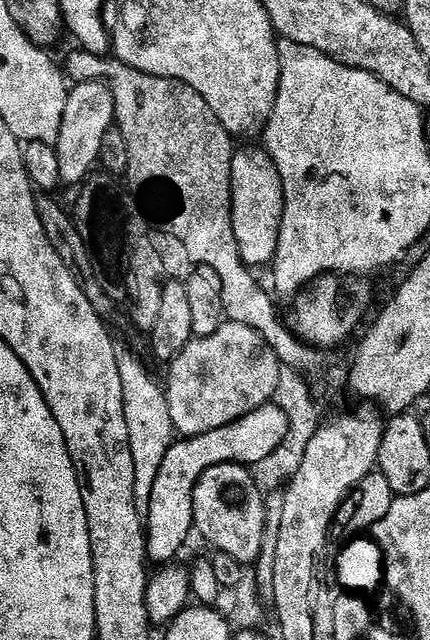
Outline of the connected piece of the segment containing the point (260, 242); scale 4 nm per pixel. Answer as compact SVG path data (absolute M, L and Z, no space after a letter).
M238 147L232 158L232 192L233 192L233 227L239 252L246 266L268 267L277 254L279 232L285 207L285 193L282 188L282 177L275 167L275 162L264 150L264 147Z

